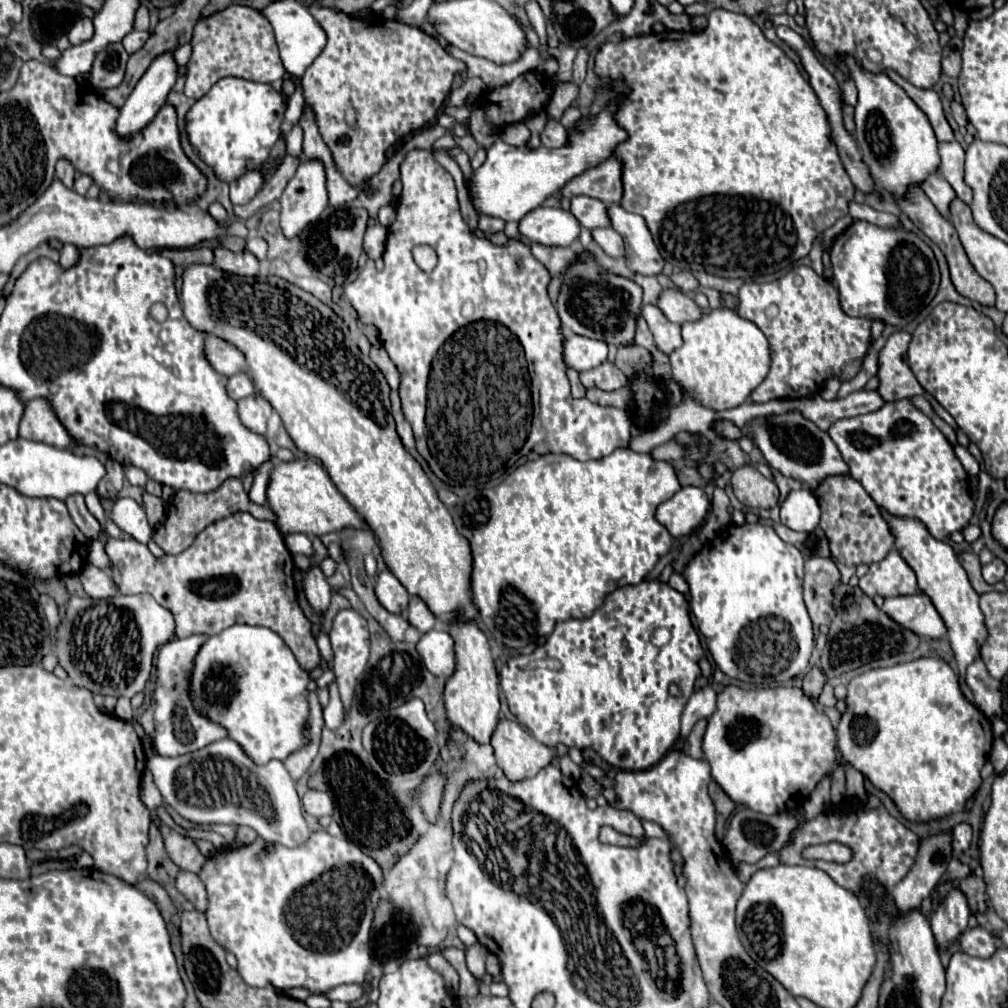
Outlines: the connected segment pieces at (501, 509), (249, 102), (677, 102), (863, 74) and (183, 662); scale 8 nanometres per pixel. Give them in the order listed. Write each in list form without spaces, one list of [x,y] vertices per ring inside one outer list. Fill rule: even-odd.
[[[616,449],[612,455],[596,459],[596,461],[576,461],[570,455],[542,455],[538,461],[528,461],[526,465],[518,467],[514,473],[510,473],[498,487],[472,491],[464,495],[452,511],[456,529],[460,535],[464,535],[470,541],[472,549],[472,575],[470,575],[470,593],[472,603],[478,609],[480,623],[484,625],[486,633],[494,637],[496,643],[508,647],[508,649],[522,649],[526,643],[536,643],[542,635],[548,637],[558,621],[566,619],[588,619],[600,603],[604,603],[604,595],[608,591],[616,591],[616,587],[636,585],[642,583],[644,577],[654,569],[654,565],[660,561],[660,557],[668,555],[672,549],[672,535],[668,529],[656,519],[656,507],[670,497],[674,497],[682,489],[678,475],[674,467],[668,461],[656,461],[648,453],[636,453],[632,449]]]
[[[224,77],[188,111],[186,115],[188,137],[190,137],[190,143],[196,147],[196,151],[200,153],[200,157],[214,169],[214,173],[220,179],[234,181],[246,169],[256,169],[268,159],[270,149],[280,137],[280,125],[284,121],[284,111],[286,111],[286,105],[282,101],[282,95],[272,85],[254,83],[254,81],[238,79],[238,77]]]
[[[714,9],[708,15],[706,29],[700,33],[664,31],[650,33],[644,37],[622,39],[620,43],[604,43],[596,53],[596,73],[600,77],[610,79],[624,77],[632,87],[632,93],[622,103],[616,115],[618,123],[630,135],[628,141],[620,143],[614,153],[624,165],[622,181],[626,187],[620,205],[626,207],[626,211],[638,213],[646,219],[646,225],[654,237],[660,255],[670,265],[686,271],[706,271],[730,279],[752,279],[760,275],[772,275],[780,269],[786,269],[788,263],[806,257],[820,233],[820,227],[832,227],[838,219],[848,215],[848,205],[854,199],[854,185],[840,161],[836,143],[830,139],[832,129],[828,123],[828,115],[820,105],[814,89],[802,77],[796,63],[788,59],[778,45],[766,39],[762,29],[750,17],[726,9]]]
[[[840,55],[840,59],[848,67],[850,77],[858,87],[854,137],[864,163],[870,167],[876,191],[882,191],[888,199],[902,197],[910,183],[920,185],[930,173],[936,173],[940,167],[938,141],[934,137],[932,125],[924,111],[890,77],[884,73],[870,73],[852,55]],[[882,119],[888,133],[888,143],[882,143]]]
[[[192,635],[178,639],[174,637],[168,641],[160,653],[158,653],[158,679],[156,679],[156,711],[154,711],[154,723],[156,723],[156,751],[162,757],[178,757],[192,751],[198,751],[210,743],[216,743],[226,737],[226,731],[206,717],[198,715],[188,699],[188,675],[192,671],[194,655],[198,653],[200,645],[206,641],[206,635]]]

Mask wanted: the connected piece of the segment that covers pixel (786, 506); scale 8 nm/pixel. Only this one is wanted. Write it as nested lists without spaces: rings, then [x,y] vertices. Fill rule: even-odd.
[[[808,489],[792,491],[780,507],[780,521],[792,531],[814,531],[820,523],[820,505]]]

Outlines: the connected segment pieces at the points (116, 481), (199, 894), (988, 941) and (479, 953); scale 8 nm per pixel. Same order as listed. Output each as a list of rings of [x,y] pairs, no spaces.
[[[108,459],[106,463],[106,475],[104,479],[98,483],[96,493],[100,499],[116,499],[118,493],[122,491],[122,481],[124,481],[124,469],[120,463],[116,463],[114,459]]]
[[[180,871],[176,877],[176,887],[178,891],[194,905],[196,911],[204,913],[208,909],[208,895],[206,895],[206,887],[204,883],[198,879],[196,873],[188,873],[188,871]]]
[[[976,927],[972,931],[966,929],[960,937],[960,945],[964,953],[972,957],[982,957],[982,959],[990,959],[998,949],[998,941],[982,927]]]
[[[480,943],[472,945],[466,951],[466,967],[474,975],[474,979],[478,979],[478,981],[482,981],[482,977],[486,975],[486,967],[484,967],[484,947]]]

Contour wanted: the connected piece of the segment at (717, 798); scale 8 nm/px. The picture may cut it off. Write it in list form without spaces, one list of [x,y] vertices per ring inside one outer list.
[[[712,781],[710,783],[710,797],[712,797],[712,801],[714,801],[714,805],[716,805],[716,815],[718,815],[718,825],[716,825],[716,833],[722,833],[722,829],[724,829],[724,823],[726,823],[726,819],[732,815],[732,811],[736,809],[736,803]]]

